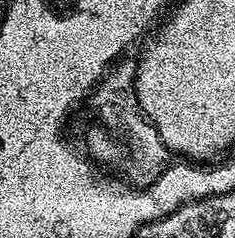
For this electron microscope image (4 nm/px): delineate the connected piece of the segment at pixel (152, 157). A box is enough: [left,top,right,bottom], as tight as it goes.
[83,82,169,188]

